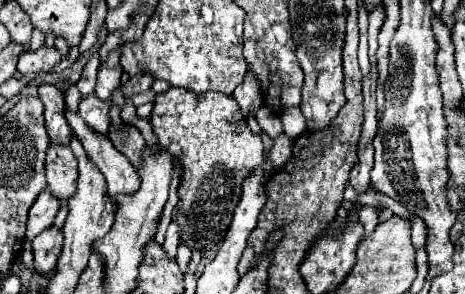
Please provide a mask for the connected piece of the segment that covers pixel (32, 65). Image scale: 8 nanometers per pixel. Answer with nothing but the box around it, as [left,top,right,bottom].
[17,47,61,77]

